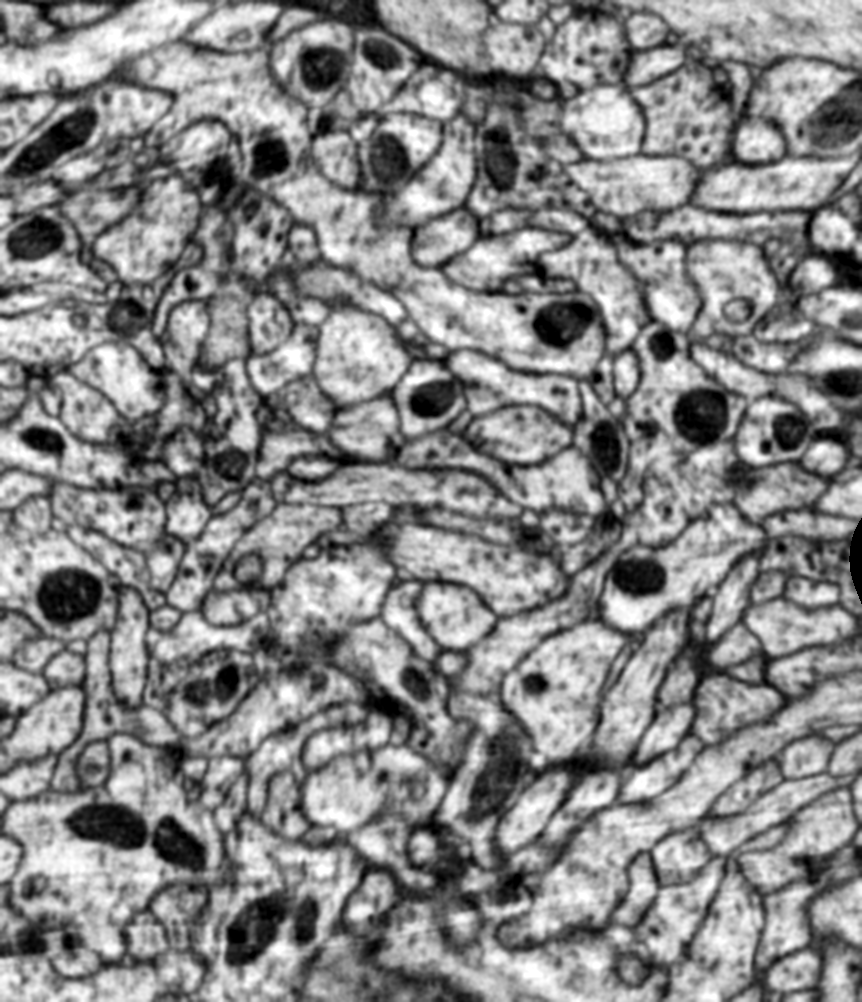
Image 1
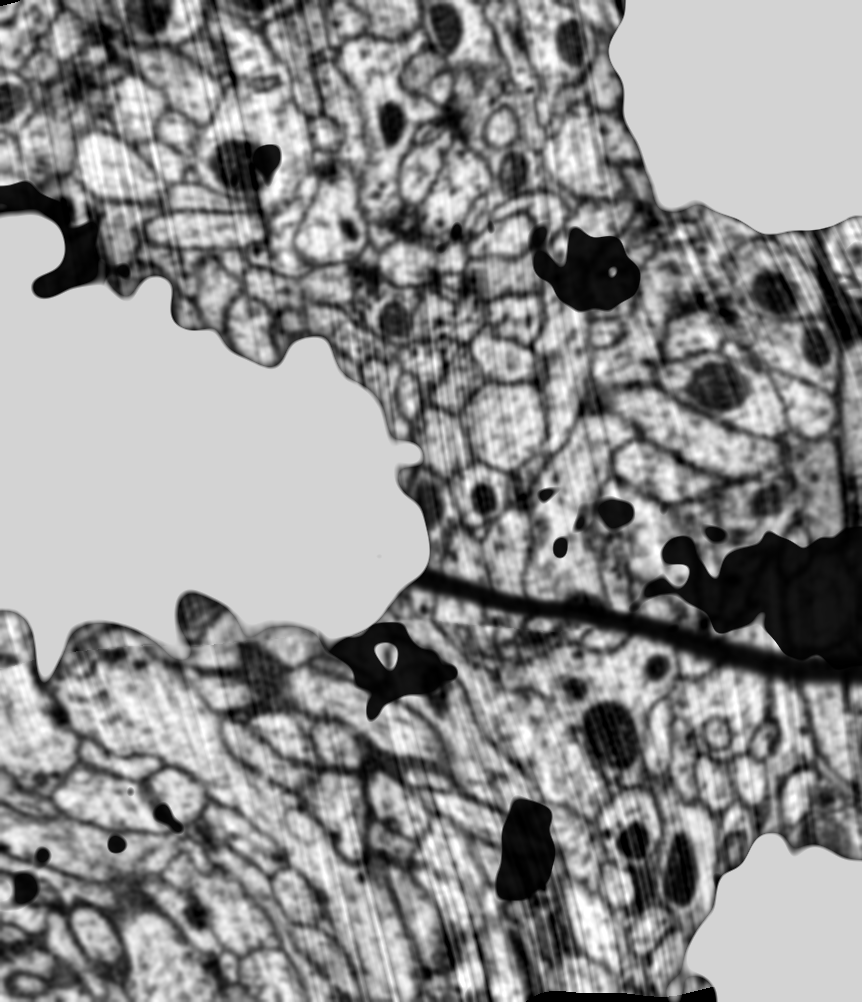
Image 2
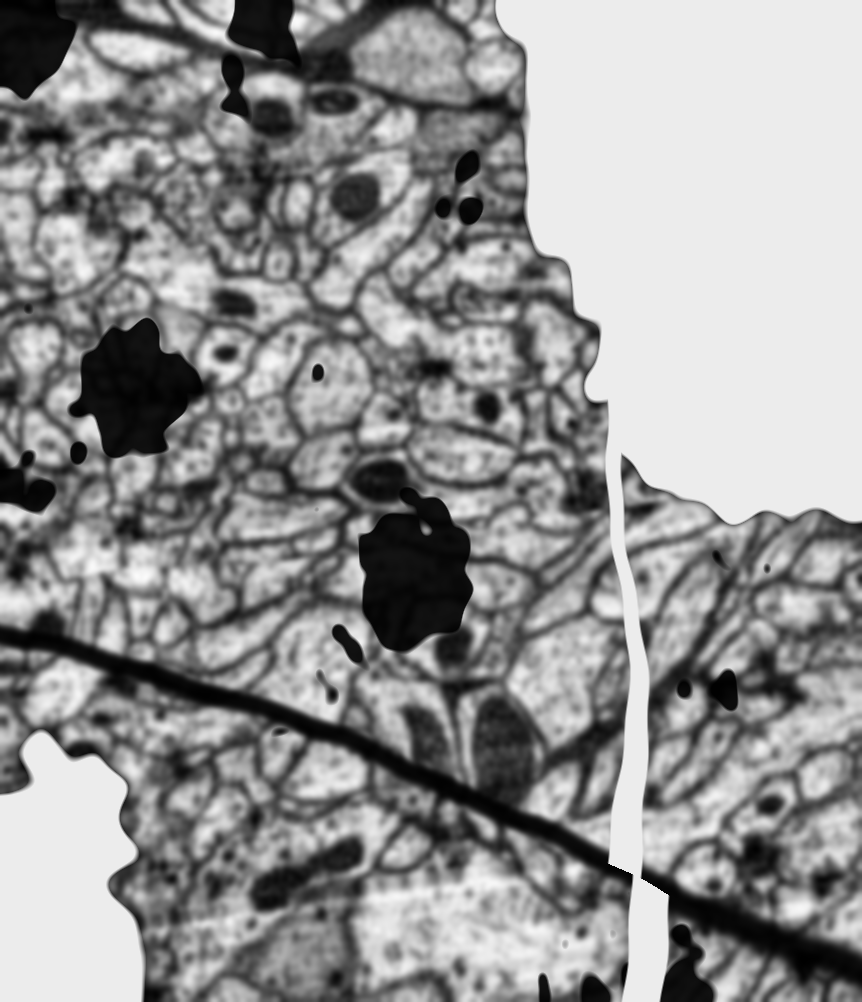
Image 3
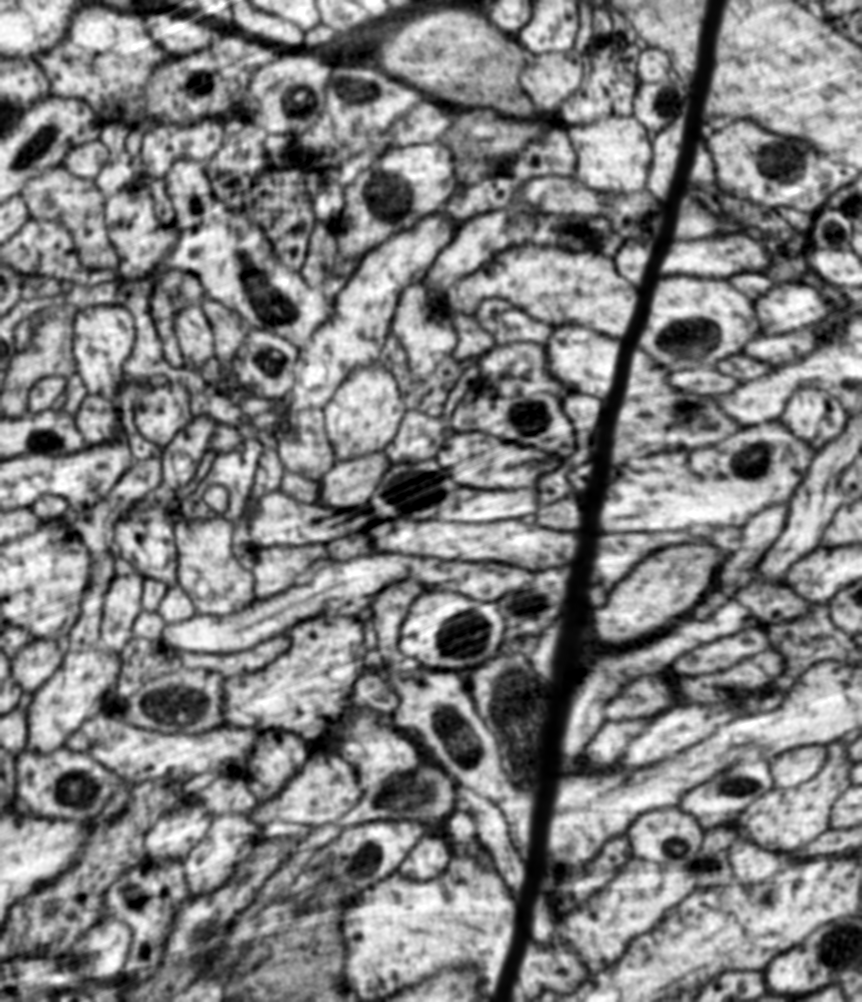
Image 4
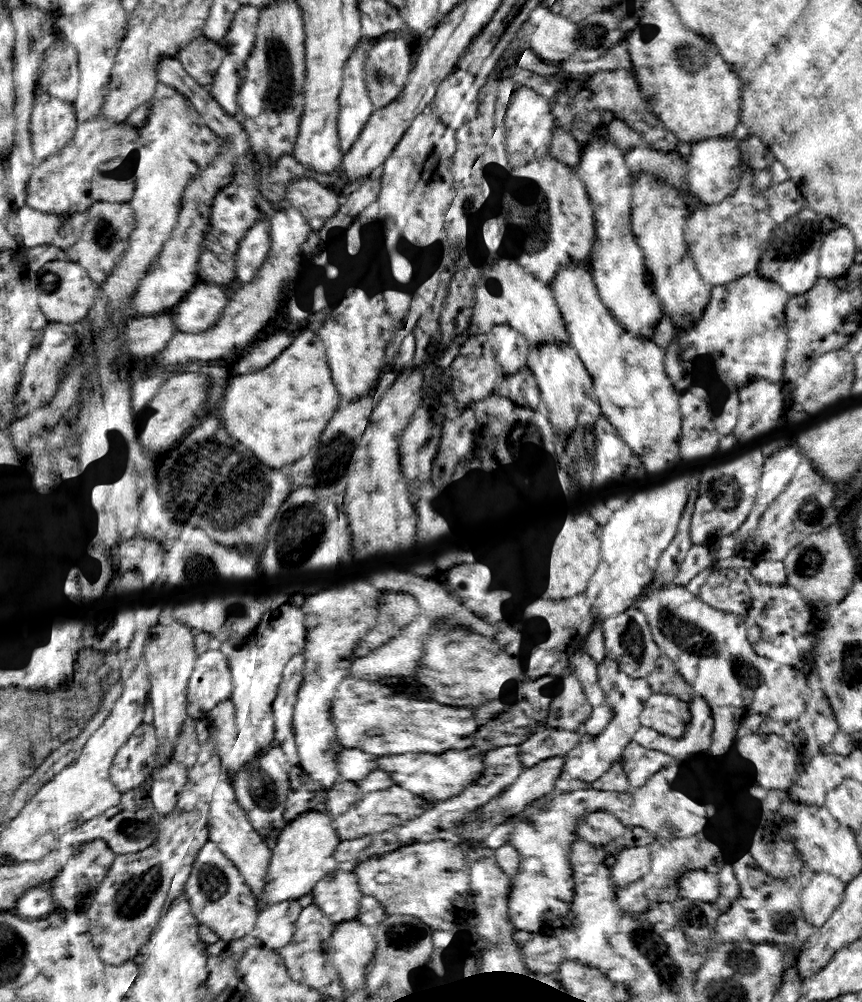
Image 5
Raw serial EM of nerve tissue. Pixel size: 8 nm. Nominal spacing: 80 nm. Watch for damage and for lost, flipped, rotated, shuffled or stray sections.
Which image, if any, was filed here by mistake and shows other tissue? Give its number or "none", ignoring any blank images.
none

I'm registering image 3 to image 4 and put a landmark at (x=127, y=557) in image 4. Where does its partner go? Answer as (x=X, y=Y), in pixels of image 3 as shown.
(x=115, y=581)

